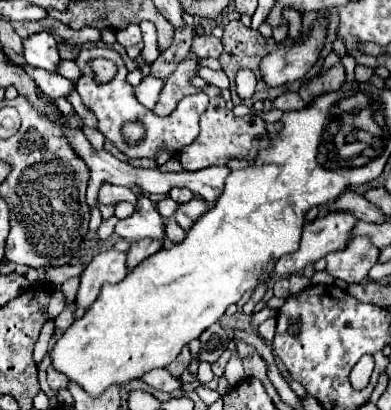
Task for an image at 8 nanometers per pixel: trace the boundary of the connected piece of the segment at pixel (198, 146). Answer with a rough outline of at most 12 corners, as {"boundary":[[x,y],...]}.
{"boundary":[[204,88],[210,108],[196,142],[178,160],[196,172],[268,148],[258,114],[236,118],[220,88]]}

